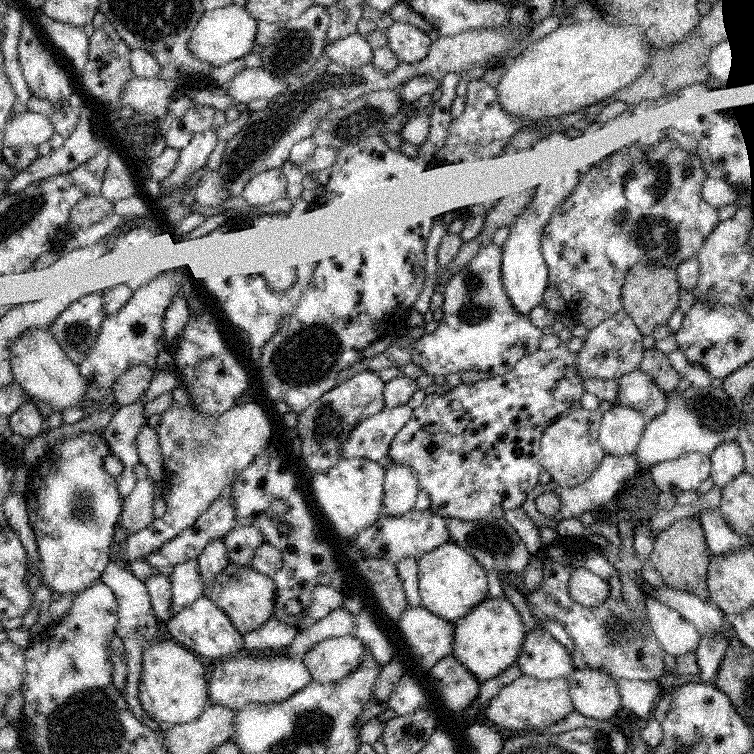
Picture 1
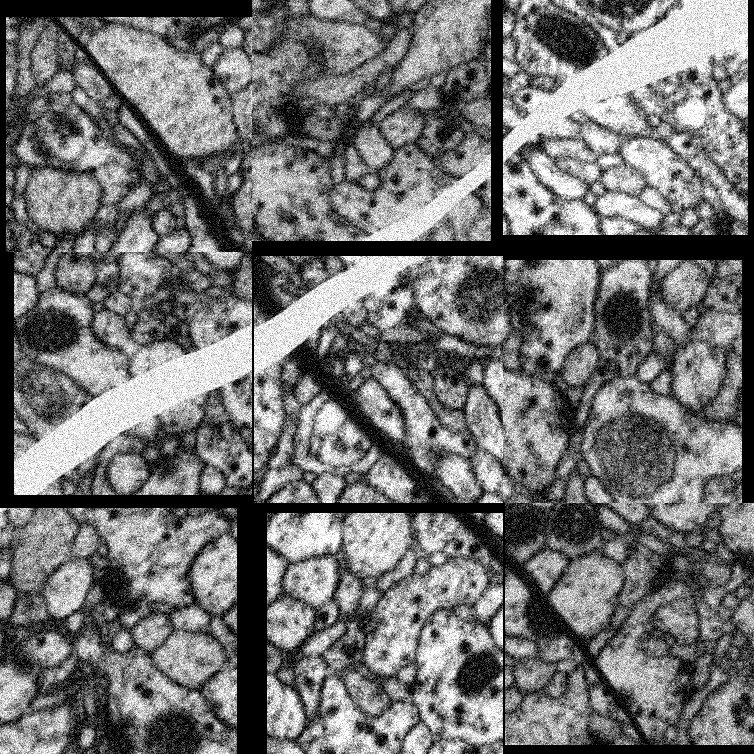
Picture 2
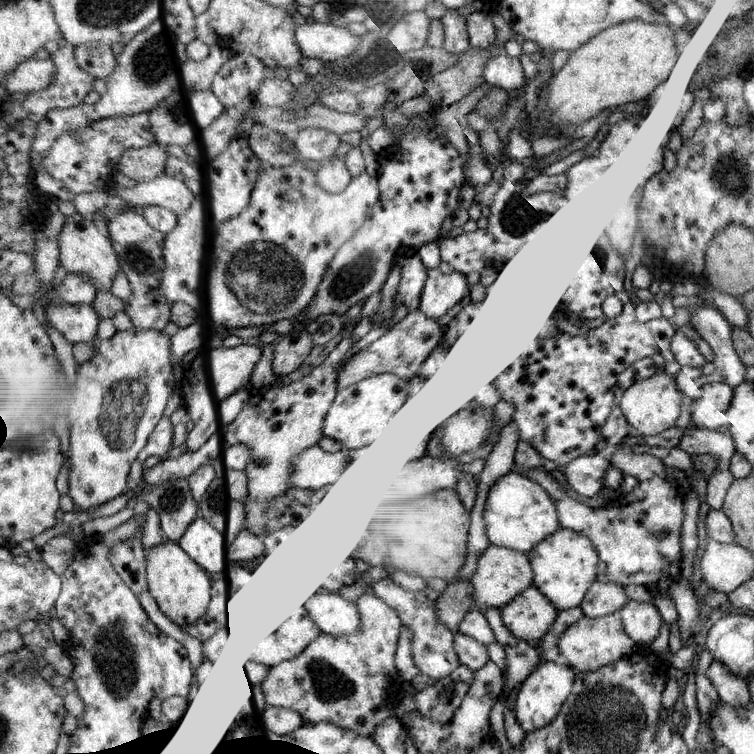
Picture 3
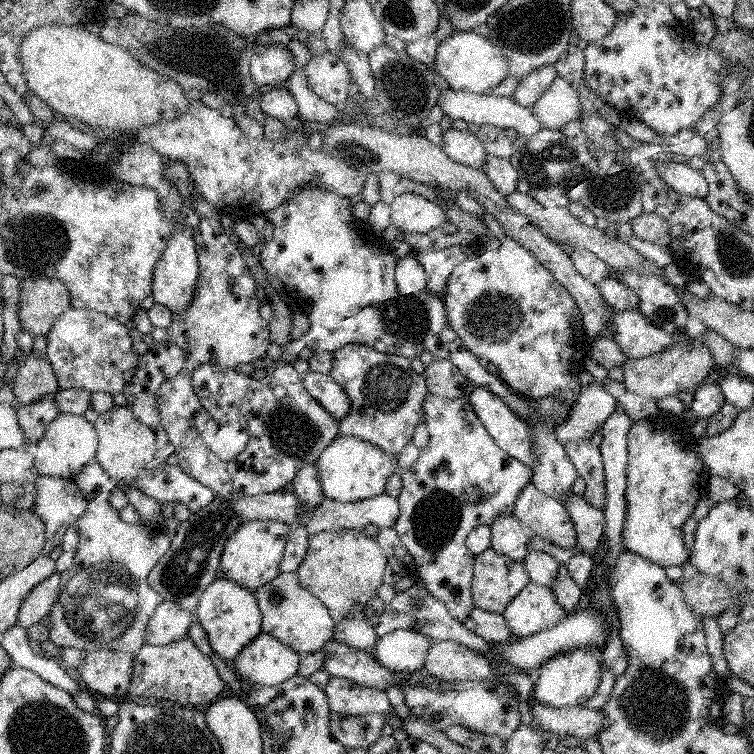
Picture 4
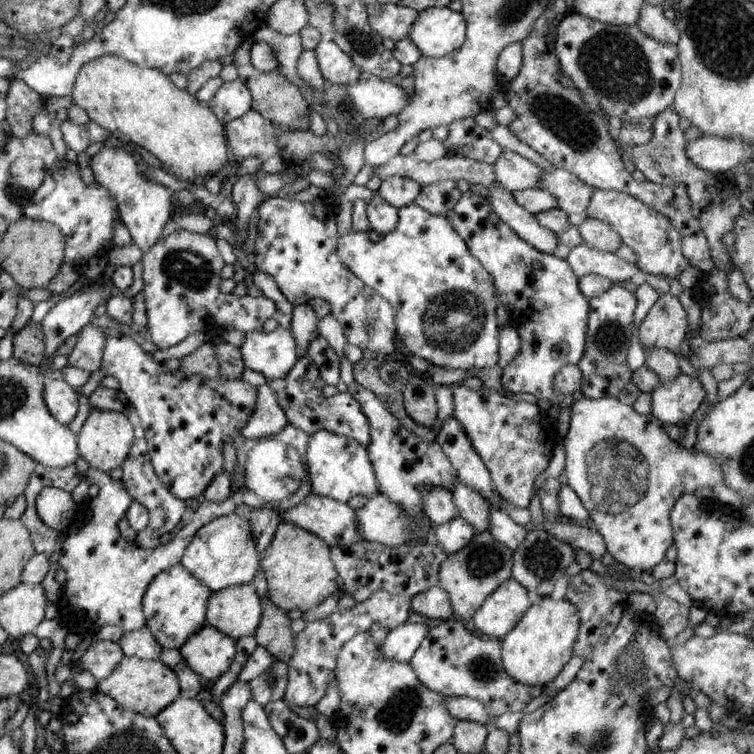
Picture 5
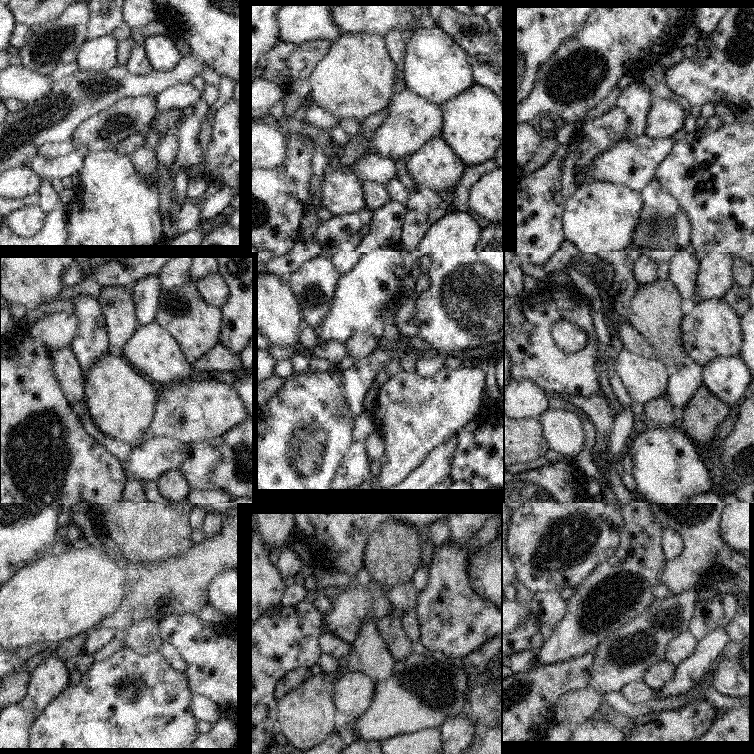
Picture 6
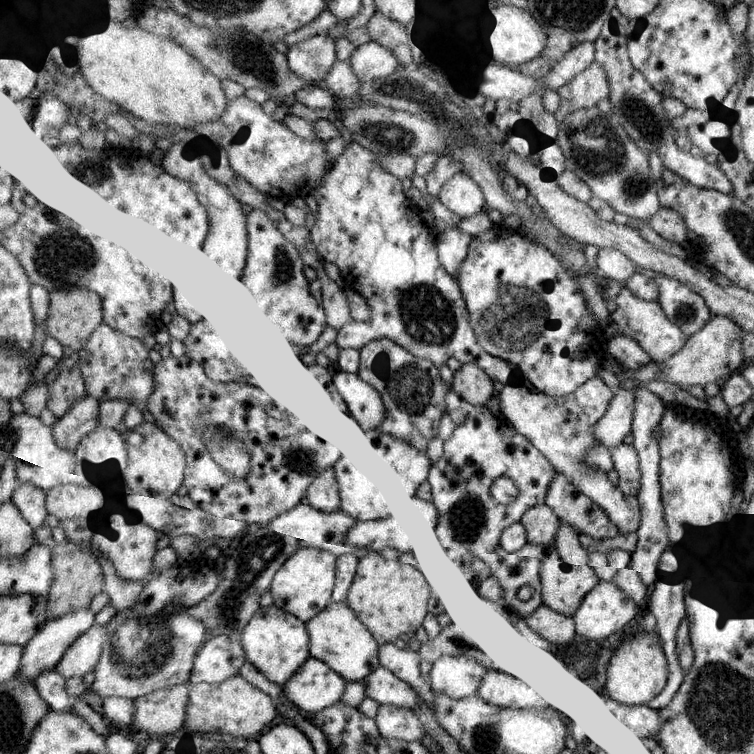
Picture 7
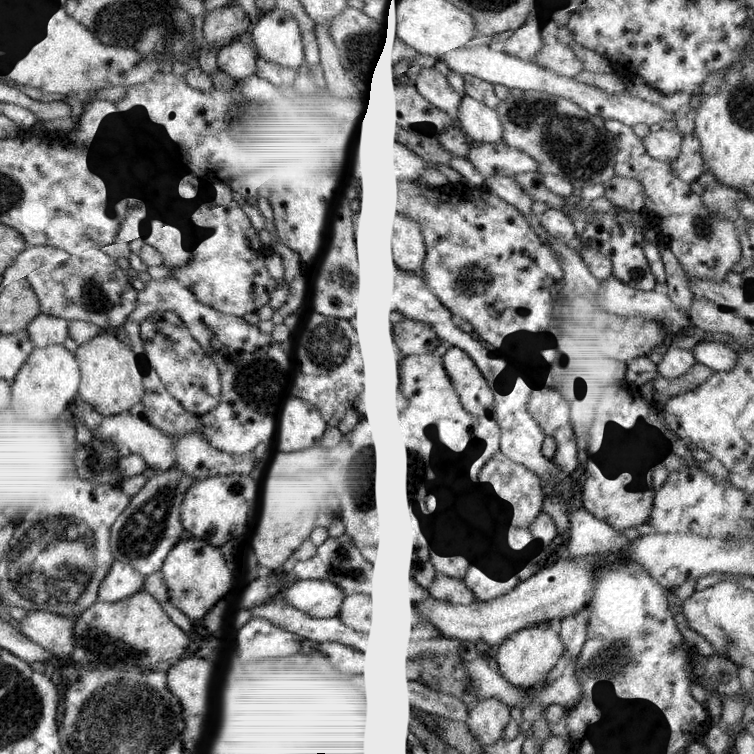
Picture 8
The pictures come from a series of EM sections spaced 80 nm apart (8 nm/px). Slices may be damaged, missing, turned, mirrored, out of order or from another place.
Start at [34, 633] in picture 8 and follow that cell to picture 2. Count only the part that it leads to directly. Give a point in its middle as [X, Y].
[150, 634]

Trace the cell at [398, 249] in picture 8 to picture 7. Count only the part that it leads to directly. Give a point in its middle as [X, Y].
[453, 247]

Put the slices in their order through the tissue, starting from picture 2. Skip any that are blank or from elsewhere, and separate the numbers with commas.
2, 5, 3, 6, 1, 7, 4, 8

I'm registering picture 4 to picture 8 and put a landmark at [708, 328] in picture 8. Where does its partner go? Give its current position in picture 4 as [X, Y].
[741, 367]

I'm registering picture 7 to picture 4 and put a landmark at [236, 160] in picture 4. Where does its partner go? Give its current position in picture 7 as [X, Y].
[279, 150]

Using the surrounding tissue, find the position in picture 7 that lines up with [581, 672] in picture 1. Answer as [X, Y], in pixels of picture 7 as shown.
[181, 684]

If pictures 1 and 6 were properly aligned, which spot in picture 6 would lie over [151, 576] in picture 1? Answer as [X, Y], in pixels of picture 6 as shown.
[109, 296]

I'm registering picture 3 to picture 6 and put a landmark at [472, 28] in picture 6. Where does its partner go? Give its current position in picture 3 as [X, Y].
[557, 474]

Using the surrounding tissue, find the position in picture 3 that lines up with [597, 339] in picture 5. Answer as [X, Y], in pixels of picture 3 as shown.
[158, 270]

